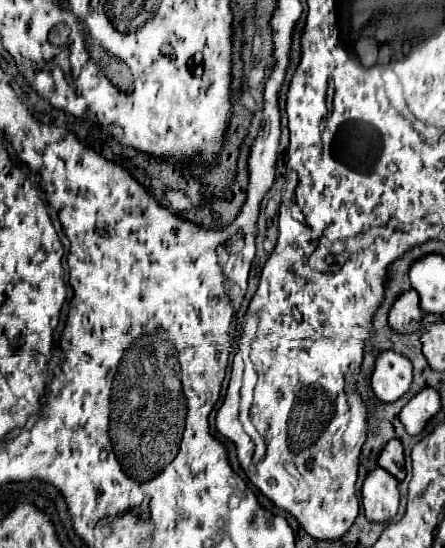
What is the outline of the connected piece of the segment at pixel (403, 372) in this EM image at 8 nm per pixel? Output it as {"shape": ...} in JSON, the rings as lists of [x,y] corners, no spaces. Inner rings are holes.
{"shape":[[[381,350],[371,374],[371,388],[375,396],[383,402],[395,402],[409,390],[411,372],[413,366],[405,356],[393,350]]]}

